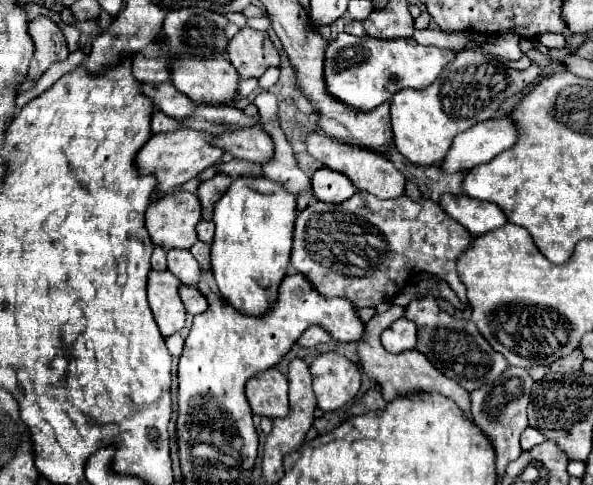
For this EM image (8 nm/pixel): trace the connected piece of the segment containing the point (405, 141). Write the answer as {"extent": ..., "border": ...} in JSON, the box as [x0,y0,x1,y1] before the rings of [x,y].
{"extent":[391,50,541,164],"border":[[[463,50],[451,60],[441,76],[429,88],[413,90],[405,88],[391,98],[391,130],[397,150],[413,164],[439,164],[449,150],[453,138],[471,126],[489,120],[497,112],[499,104],[525,90],[541,74],[537,64],[525,70],[511,70],[501,60],[481,54],[479,50]]]}

